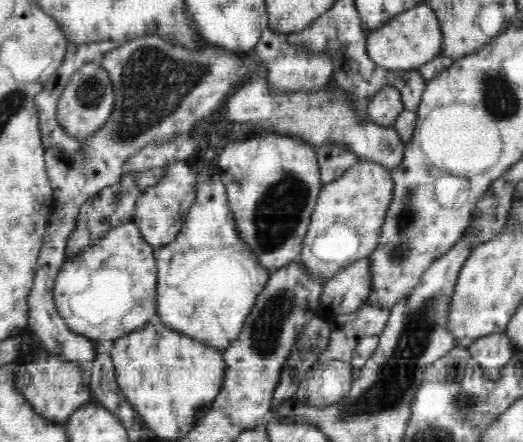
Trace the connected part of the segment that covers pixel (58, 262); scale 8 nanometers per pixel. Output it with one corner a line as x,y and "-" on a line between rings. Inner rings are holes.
140,36
124,42
107,54
98,58
98,62
108,71
111,78
115,101
112,116
102,125
73,155
67,155
63,149
50,147
44,151
46,172
53,188
53,206
51,207
45,239
37,260
36,275
31,291
28,293
28,326
34,335
40,338
39,344
54,355
61,355
66,360
79,364
93,361
97,358
97,349
93,340
84,335
72,332
66,321
57,311
53,299
53,287
57,281
60,267
65,263
66,248
70,235
76,231
81,205
88,199
100,194
106,187
117,183
122,177
123,166
129,157
141,151
147,143
165,143
175,137
191,134
193,129
212,115
219,105
231,94
235,85
241,85
249,76
259,74
264,76
268,69
262,61
235,56
229,50
215,46
205,46
203,49
188,49
171,43
159,36

